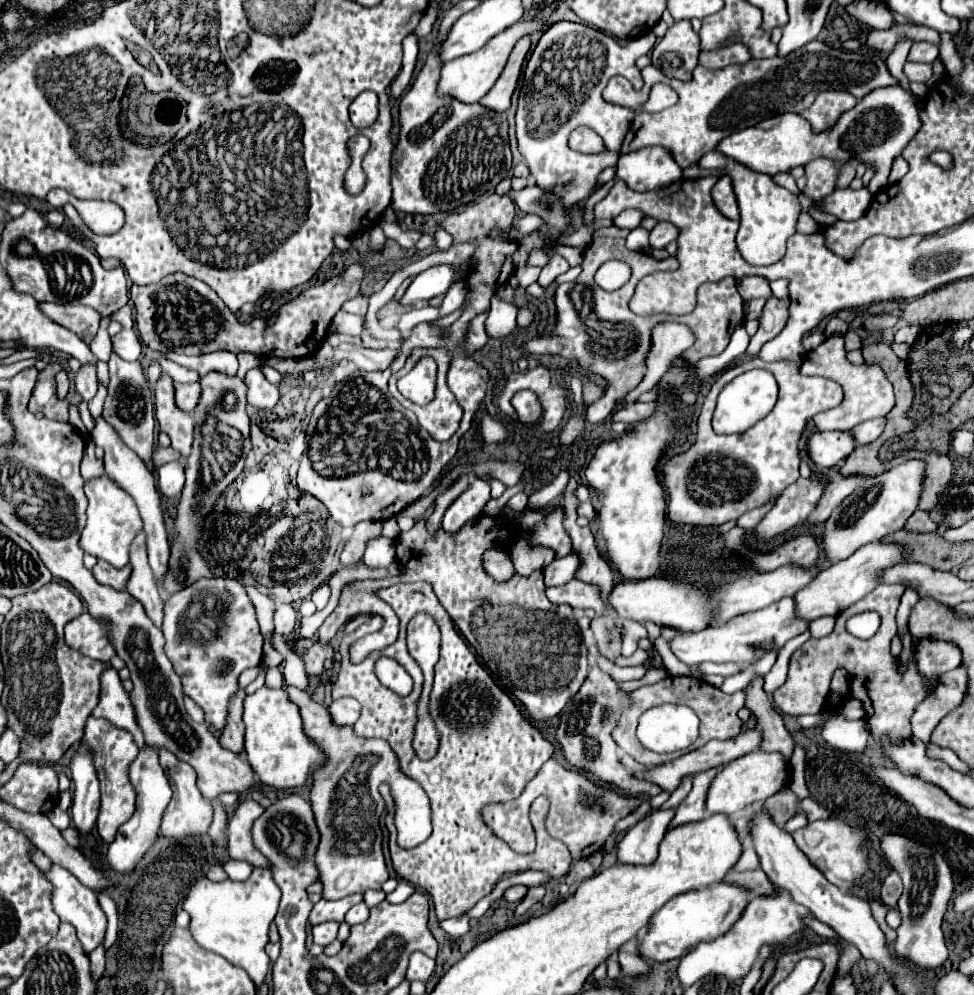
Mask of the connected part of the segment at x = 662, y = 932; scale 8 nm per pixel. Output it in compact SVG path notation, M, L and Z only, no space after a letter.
M721 881L701 891L687 891L673 897L661 907L659 913L653 915L649 931L645 929L639 933L637 937L639 955L651 961L669 961L687 955L687 951L691 951L699 943L715 941L739 921L739 915L743 915L751 895L753 893L747 887Z

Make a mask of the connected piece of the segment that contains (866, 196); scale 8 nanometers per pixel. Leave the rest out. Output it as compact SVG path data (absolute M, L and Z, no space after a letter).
M845 187L845 189L833 191L833 195L829 195L825 199L823 207L827 209L827 213L833 213L843 221L855 221L867 211L871 199L873 197L865 187L861 187L861 189Z

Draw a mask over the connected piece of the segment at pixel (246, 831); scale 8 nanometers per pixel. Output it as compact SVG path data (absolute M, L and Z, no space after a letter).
M245 799L233 811L229 819L229 857L239 861L249 861L255 867L271 867L271 863L257 851L251 837L251 827L257 817L265 811L259 803Z

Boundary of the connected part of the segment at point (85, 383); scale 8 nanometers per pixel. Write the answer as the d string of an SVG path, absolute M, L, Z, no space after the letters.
M85 363L77 375L75 375L75 389L83 397L83 401L89 401L95 391L97 391L97 375L95 375L95 365Z

